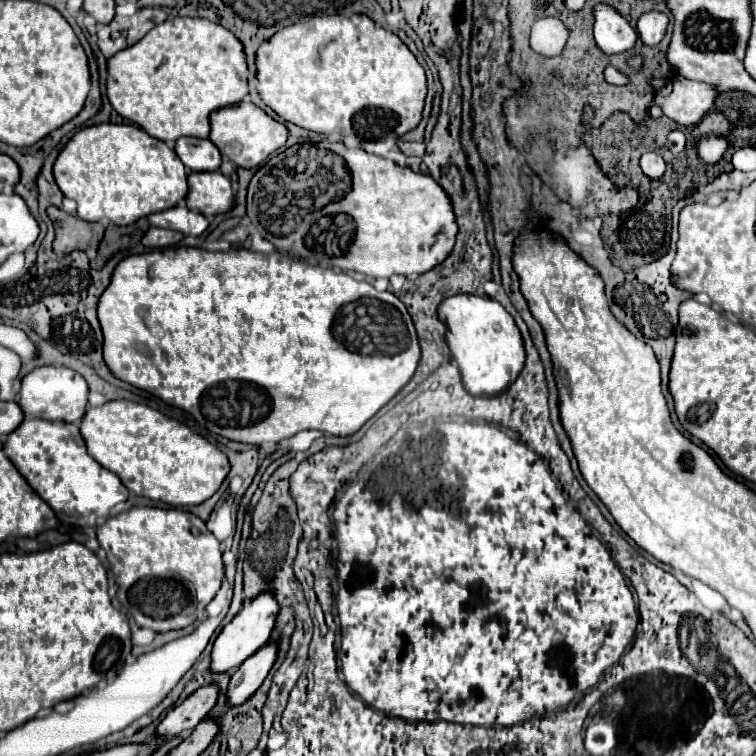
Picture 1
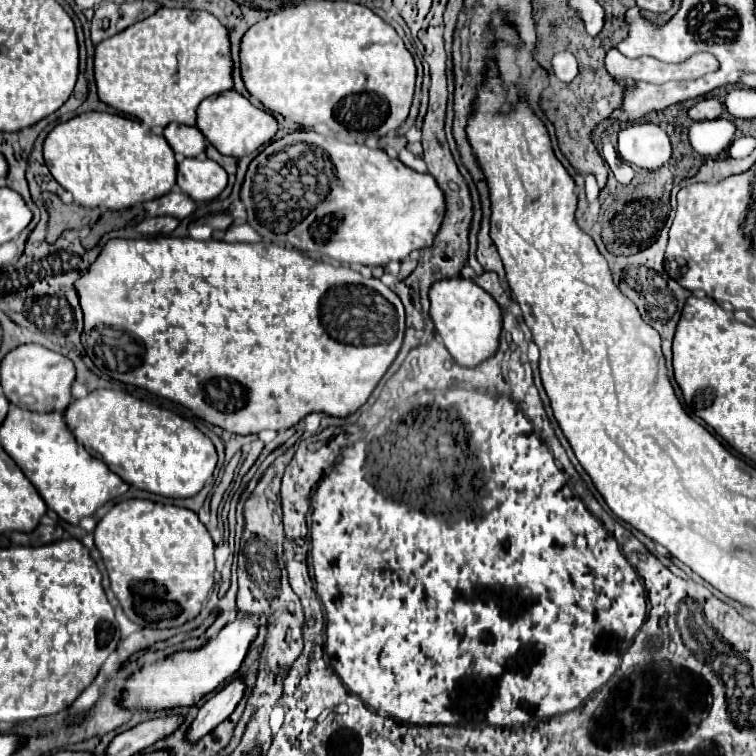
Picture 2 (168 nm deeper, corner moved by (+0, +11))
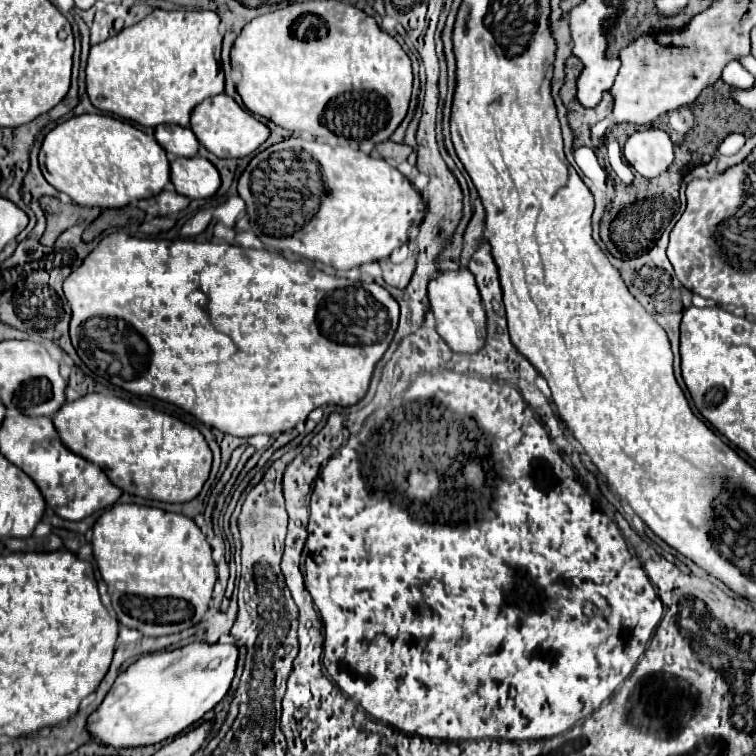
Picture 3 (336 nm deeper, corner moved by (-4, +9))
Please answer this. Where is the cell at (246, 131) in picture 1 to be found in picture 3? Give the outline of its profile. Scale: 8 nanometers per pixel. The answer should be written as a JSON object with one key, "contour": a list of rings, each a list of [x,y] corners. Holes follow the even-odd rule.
{"contour":[[[227,93],[209,97],[203,103],[199,103],[191,113],[189,129],[197,135],[199,143],[217,157],[245,157],[253,153],[257,147],[261,147],[269,137],[269,127],[255,119],[247,109],[237,105],[237,101]]]}

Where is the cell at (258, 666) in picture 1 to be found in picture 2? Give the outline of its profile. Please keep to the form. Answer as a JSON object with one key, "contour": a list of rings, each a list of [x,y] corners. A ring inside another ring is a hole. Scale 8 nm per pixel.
{"contour":[[[239,677],[239,679],[233,679],[231,683],[227,683],[211,699],[207,699],[207,703],[199,709],[197,717],[193,719],[193,723],[185,731],[187,741],[193,743],[193,741],[201,739],[209,731],[213,731],[221,721],[225,721],[235,711],[237,703],[243,697],[243,691],[245,691],[245,683]]]}

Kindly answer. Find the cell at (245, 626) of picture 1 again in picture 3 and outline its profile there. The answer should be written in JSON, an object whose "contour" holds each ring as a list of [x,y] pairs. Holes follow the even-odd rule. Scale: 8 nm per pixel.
{"contour":[[[189,643],[181,649],[151,653],[131,663],[113,683],[87,727],[109,747],[153,745],[191,727],[229,691],[239,659],[237,643]]]}

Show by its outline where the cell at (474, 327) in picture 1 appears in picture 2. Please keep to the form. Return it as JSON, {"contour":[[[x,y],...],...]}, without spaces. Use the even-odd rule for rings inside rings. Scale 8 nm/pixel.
{"contour":[[[453,277],[433,283],[429,289],[429,301],[429,315],[433,319],[435,331],[459,365],[477,367],[497,351],[499,333],[503,325],[501,309],[497,307],[493,297],[485,293],[479,285],[475,285],[471,279]]]}

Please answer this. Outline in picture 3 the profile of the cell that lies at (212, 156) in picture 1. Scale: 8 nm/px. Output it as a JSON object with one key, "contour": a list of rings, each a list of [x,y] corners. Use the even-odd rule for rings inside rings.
{"contour":[[[159,125],[155,131],[155,139],[165,147],[165,151],[179,155],[179,157],[193,157],[199,151],[199,141],[189,127],[181,125]]]}

